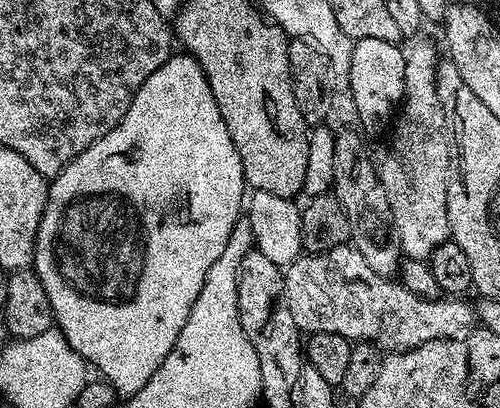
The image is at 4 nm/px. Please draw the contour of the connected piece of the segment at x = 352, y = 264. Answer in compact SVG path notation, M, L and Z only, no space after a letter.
M352 245L335 247L324 254L302 253L284 271L287 305L291 308L292 319L300 331L306 335L319 332L335 332L350 340L364 340L376 344L382 351L396 352L410 350L419 344L427 344L436 338L459 338L474 325L475 310L465 300L446 300L444 297L420 298L401 285L400 281L390 280L371 272L367 260L359 256Z

